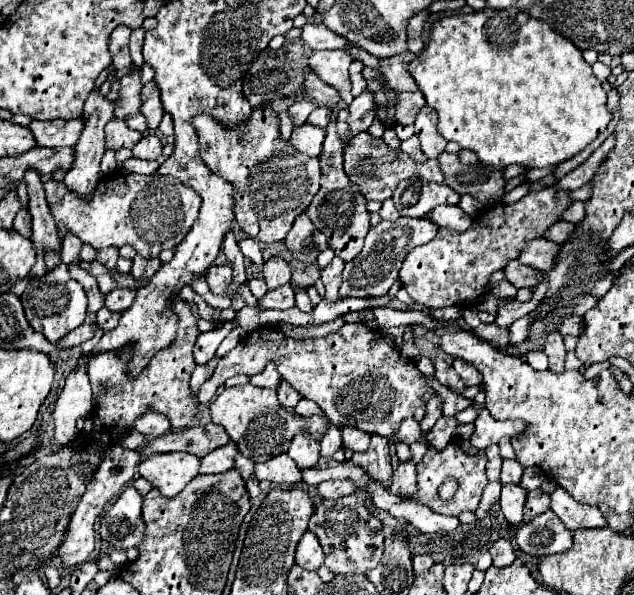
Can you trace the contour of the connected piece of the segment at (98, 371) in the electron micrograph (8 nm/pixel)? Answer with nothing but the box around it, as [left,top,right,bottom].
[80,301,200,451]

